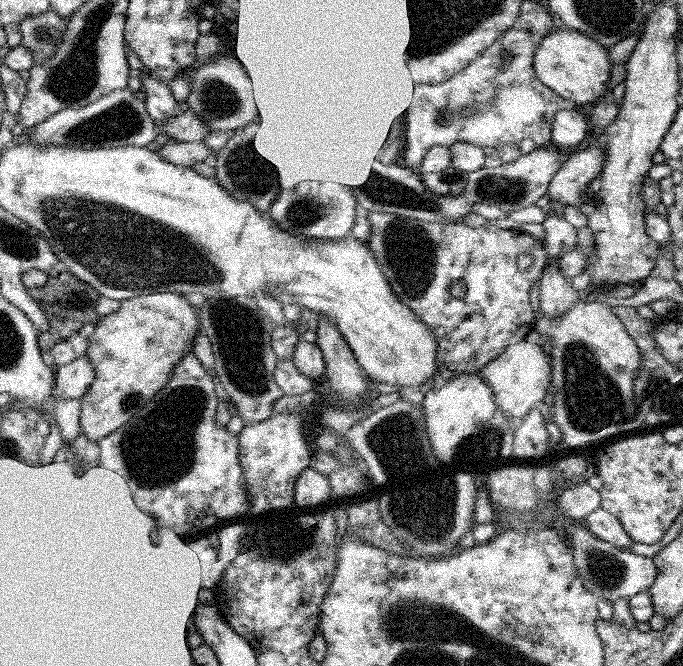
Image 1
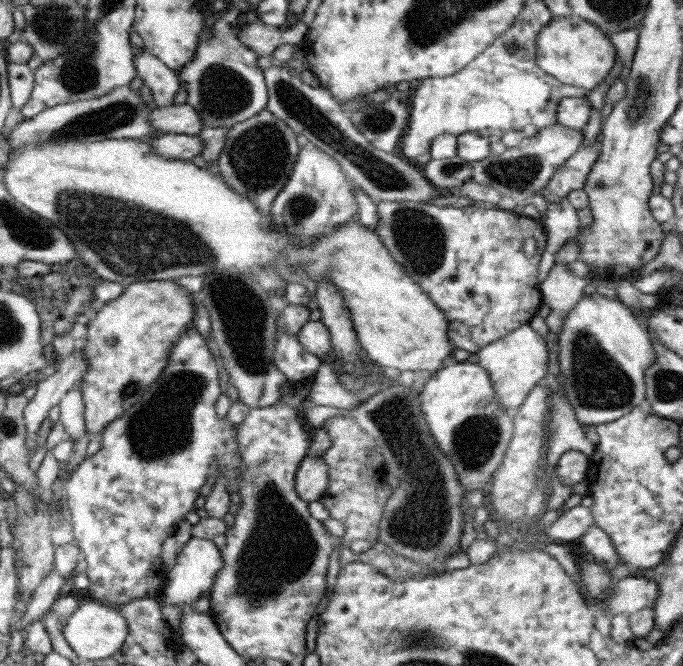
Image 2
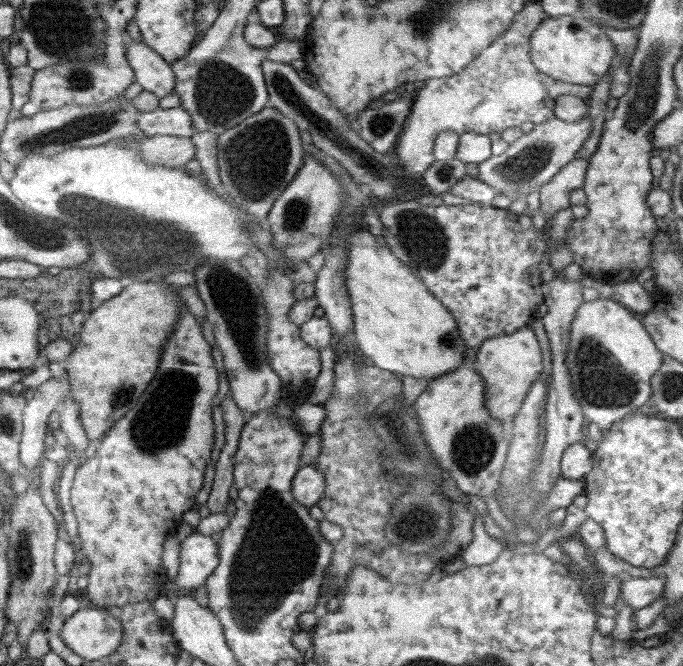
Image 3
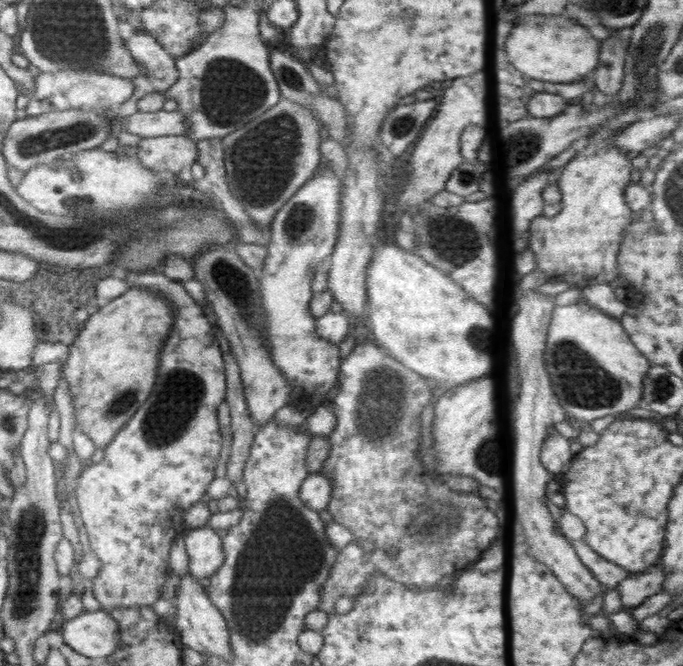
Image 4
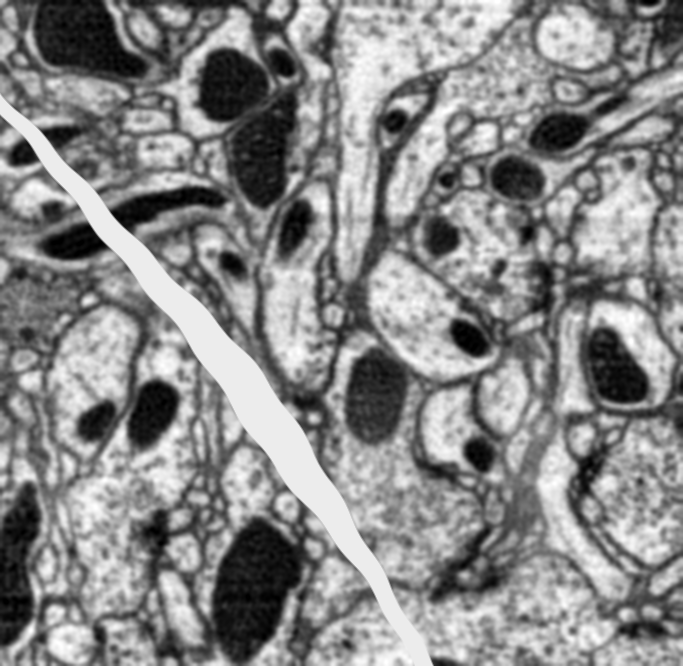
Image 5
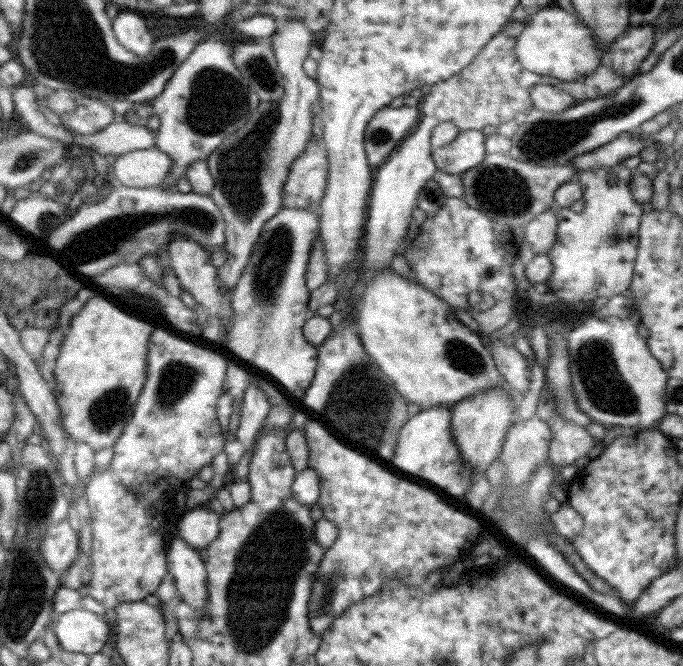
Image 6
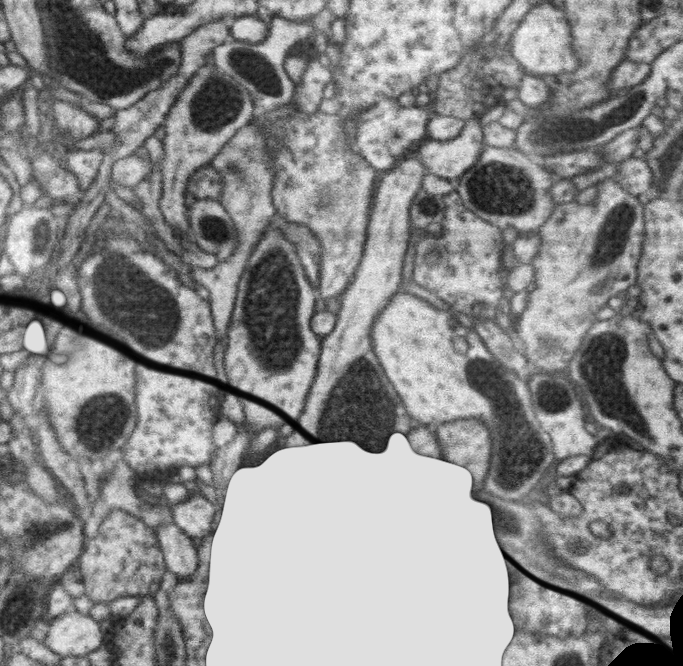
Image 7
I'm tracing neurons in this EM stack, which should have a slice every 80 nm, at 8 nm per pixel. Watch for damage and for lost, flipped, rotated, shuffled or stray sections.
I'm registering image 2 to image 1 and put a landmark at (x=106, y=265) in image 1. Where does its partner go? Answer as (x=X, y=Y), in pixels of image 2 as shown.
(x=111, y=253)

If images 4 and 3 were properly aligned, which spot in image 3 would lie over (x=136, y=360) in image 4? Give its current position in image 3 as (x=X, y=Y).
(x=129, y=360)

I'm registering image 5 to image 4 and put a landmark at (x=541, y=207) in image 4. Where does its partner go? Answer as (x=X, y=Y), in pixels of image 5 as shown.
(x=581, y=196)

